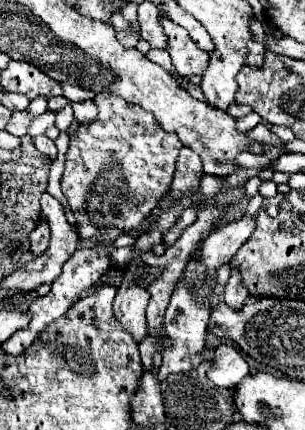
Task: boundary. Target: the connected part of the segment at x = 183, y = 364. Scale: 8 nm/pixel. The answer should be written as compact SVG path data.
M178 284L170 296L170 304L164 314L164 330L166 330L166 350L162 354L162 366L158 368L158 382L166 380L168 374L176 372L190 372L198 368L198 364L204 360L204 338L206 338L206 326L208 326L208 316L210 316L210 302L200 304L192 298L190 290Z

